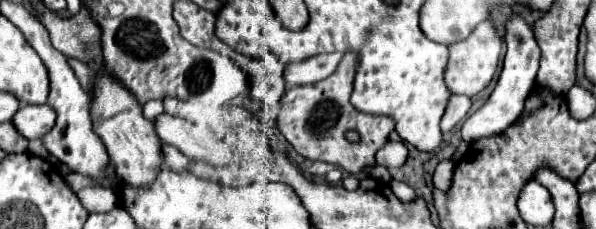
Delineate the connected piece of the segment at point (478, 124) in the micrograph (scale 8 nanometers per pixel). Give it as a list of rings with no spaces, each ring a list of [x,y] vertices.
[[[510,17],[506,23],[504,41],[506,41],[508,51],[504,57],[504,67],[502,67],[500,79],[498,79],[492,95],[488,97],[488,101],[476,113],[472,113],[460,129],[462,139],[466,143],[474,143],[476,139],[490,137],[490,135],[500,135],[506,127],[510,127],[520,117],[520,113],[524,111],[524,103],[526,103],[530,91],[534,89],[534,79],[536,79],[536,71],[538,71],[538,61],[540,61],[540,47],[532,35],[532,29],[524,23],[522,17]]]

